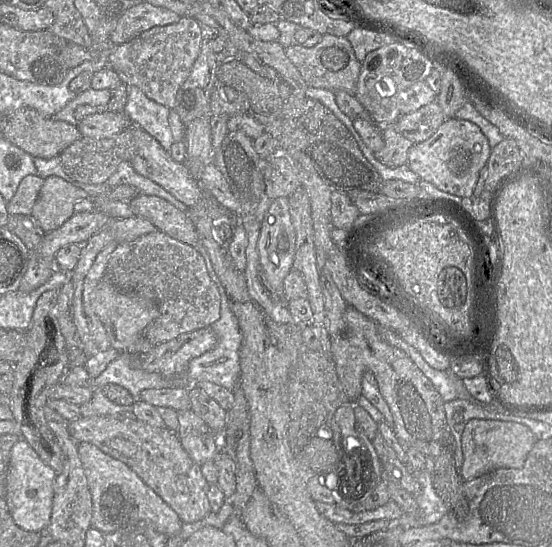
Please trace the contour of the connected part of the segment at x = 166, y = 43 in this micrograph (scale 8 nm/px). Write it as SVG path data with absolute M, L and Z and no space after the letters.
M181 17L177 23L152 27L138 37L117 45L109 55L109 66L106 68L111 68L117 72L123 84L137 86L151 100L170 109L175 108L176 95L189 77L195 60L199 56L204 33L205 29L192 17Z

